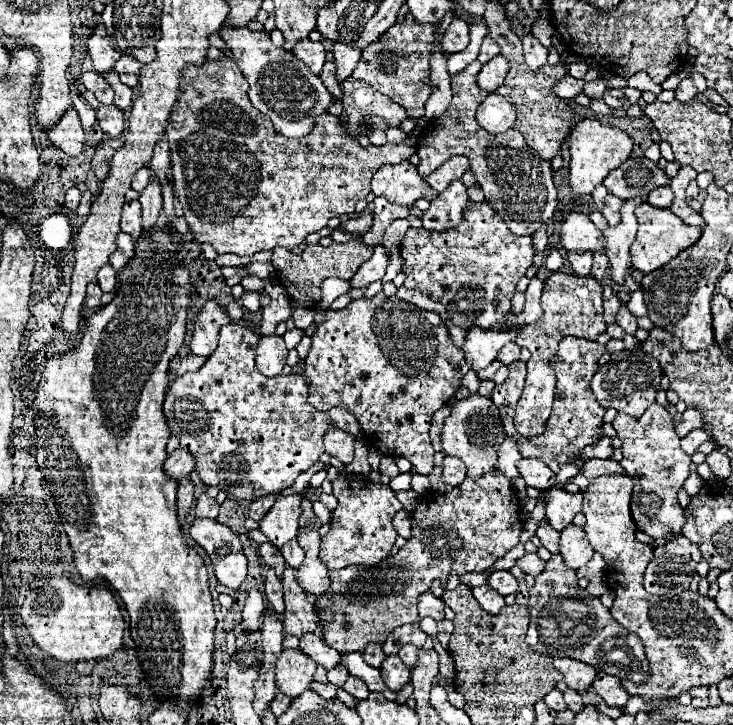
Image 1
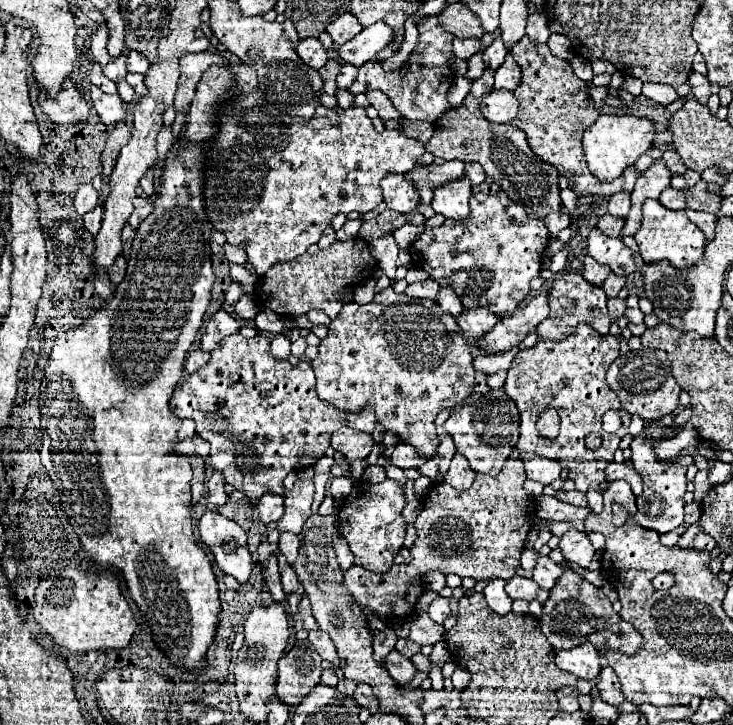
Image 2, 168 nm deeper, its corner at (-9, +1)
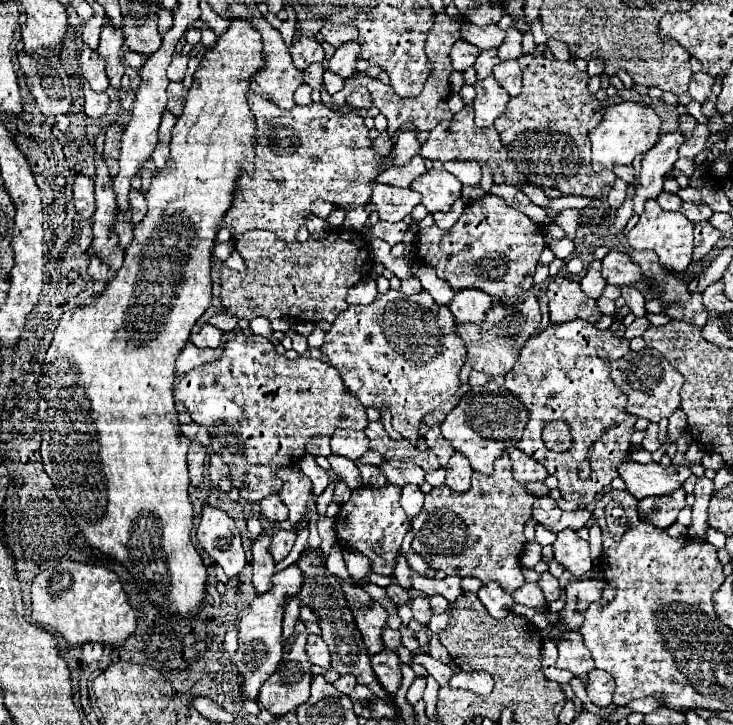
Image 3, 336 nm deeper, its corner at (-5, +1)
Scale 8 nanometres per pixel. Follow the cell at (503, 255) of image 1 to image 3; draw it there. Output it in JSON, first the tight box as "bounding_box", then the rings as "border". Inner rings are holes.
{"bounding_box":[416,193,544,301],"border":[[[486,193],[480,201],[464,207],[464,213],[452,229],[442,231],[438,225],[422,229],[418,233],[416,253],[424,265],[432,265],[438,277],[450,283],[452,291],[476,287],[506,301],[522,297],[532,287],[534,269],[544,245],[542,229],[528,215],[510,207],[504,197]]]}

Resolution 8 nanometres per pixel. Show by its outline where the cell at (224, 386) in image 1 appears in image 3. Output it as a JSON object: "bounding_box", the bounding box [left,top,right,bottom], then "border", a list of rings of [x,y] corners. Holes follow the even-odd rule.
{"bounding_box":[174,333,370,503],"border":[[[234,333],[220,349],[222,349],[222,357],[220,359],[216,359],[212,363],[206,363],[206,365],[200,365],[200,367],[196,367],[190,373],[186,373],[186,375],[180,377],[180,381],[174,387],[174,399],[180,401],[188,409],[188,413],[190,413],[190,417],[192,417],[194,423],[198,423],[198,425],[202,425],[202,427],[206,427],[210,431],[210,449],[212,449],[212,453],[220,455],[222,461],[230,467],[230,481],[240,491],[240,497],[246,499],[246,501],[254,501],[256,503],[262,497],[276,495],[280,491],[280,487],[282,487],[282,479],[278,479],[278,469],[288,467],[292,463],[298,463],[304,457],[304,453],[306,453],[306,443],[314,435],[332,435],[336,429],[358,429],[358,431],[362,431],[370,423],[368,417],[366,417],[366,407],[348,393],[348,389],[344,387],[344,383],[340,379],[340,373],[334,367],[330,367],[328,363],[324,363],[324,361],[316,361],[312,357],[286,359],[284,355],[278,355],[274,351],[274,345],[272,345],[270,339],[260,337],[260,335],[246,337],[244,333]]]}

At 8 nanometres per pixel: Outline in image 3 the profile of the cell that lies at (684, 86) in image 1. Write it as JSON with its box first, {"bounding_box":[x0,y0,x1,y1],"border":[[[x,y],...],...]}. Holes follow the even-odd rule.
{"bounding_box":[688,71,714,103],"border":[[[700,71],[700,73],[694,73],[694,75],[692,75],[688,93],[690,93],[692,99],[696,99],[698,103],[706,103],[712,85],[714,85],[714,77],[710,77],[708,73],[702,73],[702,71]]]}

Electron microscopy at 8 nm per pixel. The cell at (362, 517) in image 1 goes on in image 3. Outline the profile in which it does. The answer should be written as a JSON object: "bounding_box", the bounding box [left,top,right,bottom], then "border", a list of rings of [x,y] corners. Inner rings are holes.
{"bounding_box":[336,485,410,575],"border":[[[386,485],[386,487],[358,487],[352,491],[350,501],[340,505],[340,513],[336,515],[336,533],[338,543],[344,549],[356,549],[370,557],[370,569],[380,575],[392,575],[396,565],[396,555],[402,545],[402,539],[410,527],[408,517],[400,507],[402,487]]]}

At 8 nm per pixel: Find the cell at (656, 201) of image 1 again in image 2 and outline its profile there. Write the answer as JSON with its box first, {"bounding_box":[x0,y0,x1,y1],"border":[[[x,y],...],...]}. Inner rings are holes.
{"bounding_box":[660,187,686,209],"border":[[[668,187],[662,191],[660,195],[660,203],[668,209],[686,209],[686,201],[684,201],[684,191],[678,191],[674,187]]]}

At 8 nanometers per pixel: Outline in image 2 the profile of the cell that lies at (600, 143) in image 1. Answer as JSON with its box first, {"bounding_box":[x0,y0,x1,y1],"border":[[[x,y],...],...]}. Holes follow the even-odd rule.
{"bounding_box":[584,115,654,181],"border":[[[600,115],[586,131],[584,131],[584,153],[588,161],[590,173],[600,181],[614,181],[622,175],[622,171],[646,153],[654,141],[654,121],[638,115]]]}

